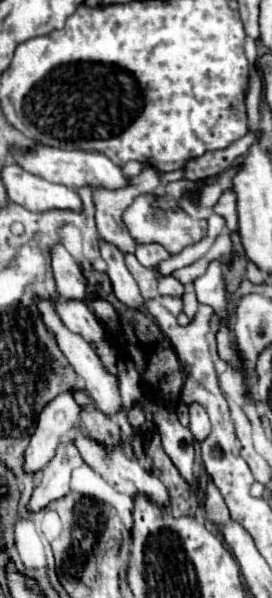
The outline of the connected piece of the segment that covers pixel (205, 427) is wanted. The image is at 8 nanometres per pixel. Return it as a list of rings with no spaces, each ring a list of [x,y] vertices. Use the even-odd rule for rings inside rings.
[[[189,404],[189,430],[191,434],[201,442],[209,436],[211,432],[211,424],[209,424],[209,416],[205,412],[205,408],[201,408],[201,404]]]

